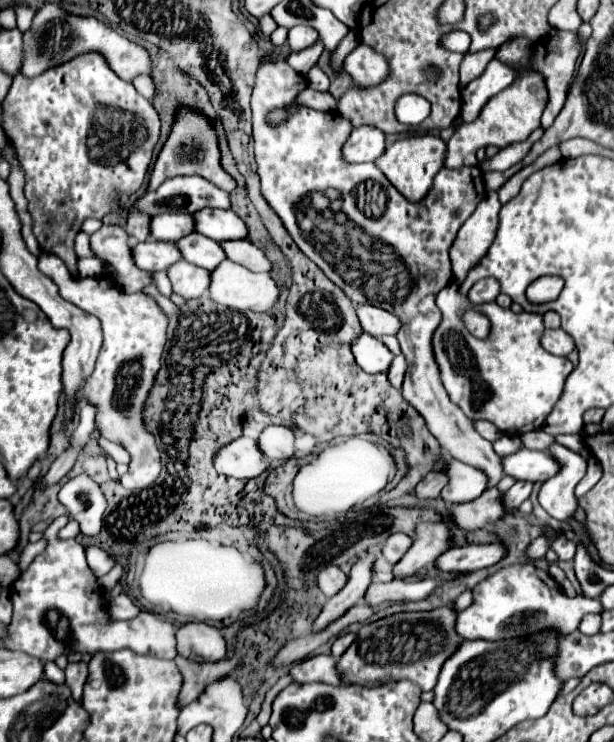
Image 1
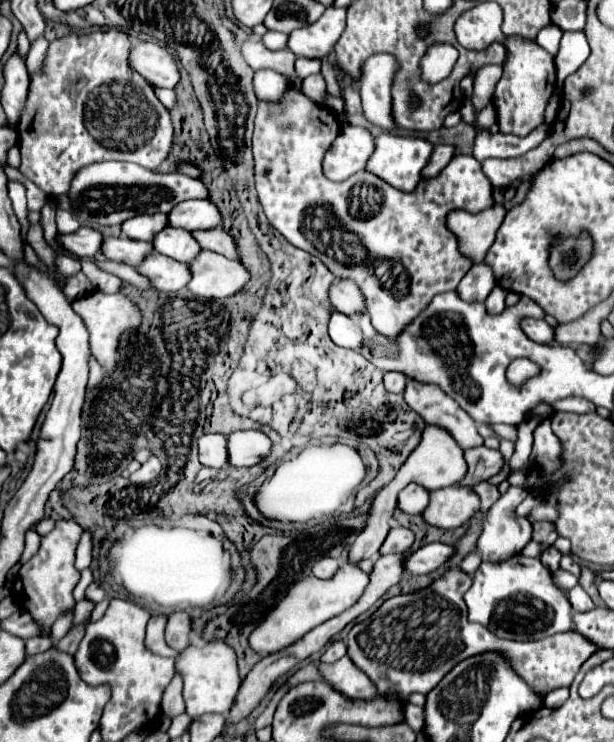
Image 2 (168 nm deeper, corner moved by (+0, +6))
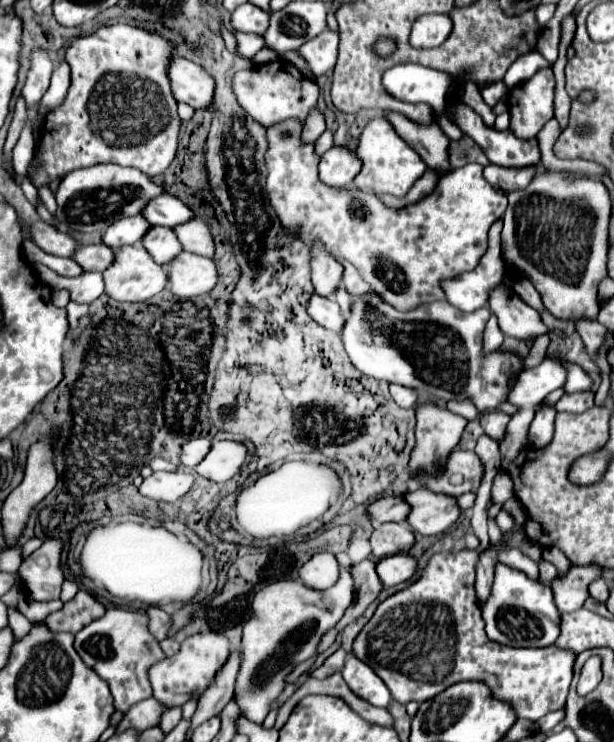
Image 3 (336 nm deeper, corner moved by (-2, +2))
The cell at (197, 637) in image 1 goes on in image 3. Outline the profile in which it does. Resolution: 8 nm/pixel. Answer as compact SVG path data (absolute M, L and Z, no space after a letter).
M148 607L146 609L148 617L150 617L150 633L162 641L164 637L168 637L168 629L170 629L170 615L158 607Z

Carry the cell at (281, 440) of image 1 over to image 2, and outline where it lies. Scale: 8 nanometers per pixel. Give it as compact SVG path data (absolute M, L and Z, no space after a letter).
M258 429L230 433L228 435L230 465L236 465L236 467L258 465L264 457L268 457L272 445L274 445L272 439Z

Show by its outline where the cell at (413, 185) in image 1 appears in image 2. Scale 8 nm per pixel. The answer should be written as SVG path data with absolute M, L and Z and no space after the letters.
M382 133L382 135L376 137L376 151L370 157L366 169L370 173L382 177L386 183L390 183L392 187L396 187L400 191L414 191L418 181L422 179L422 169L426 167L432 151L433 145L425 139Z

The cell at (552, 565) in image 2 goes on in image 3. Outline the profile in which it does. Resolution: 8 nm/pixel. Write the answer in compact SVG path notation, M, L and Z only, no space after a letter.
M540 561L540 563L538 563L538 571L540 571L540 573L538 573L538 581L540 581L542 585L548 585L548 583L556 577L556 573L558 573L556 567L554 567L552 563L548 563L548 561Z

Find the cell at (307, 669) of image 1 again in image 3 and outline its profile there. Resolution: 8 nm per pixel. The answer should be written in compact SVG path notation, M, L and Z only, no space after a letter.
M348 655L346 665L342 669L342 675L350 689L364 701L376 705L376 707L388 707L392 701L388 687L384 681L374 673L370 665L360 661L356 655Z

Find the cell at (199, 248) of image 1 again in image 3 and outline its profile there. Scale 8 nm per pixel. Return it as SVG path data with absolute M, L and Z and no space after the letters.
M150 227L142 237L142 245L152 255L152 259L164 267L182 251L174 231L166 227Z

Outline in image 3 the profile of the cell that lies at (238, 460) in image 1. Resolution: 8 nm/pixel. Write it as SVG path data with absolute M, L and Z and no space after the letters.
M190 439L182 445L180 463L186 467L194 467L194 465L198 465L198 461L202 461L202 457L206 457L208 451L210 451L208 439Z

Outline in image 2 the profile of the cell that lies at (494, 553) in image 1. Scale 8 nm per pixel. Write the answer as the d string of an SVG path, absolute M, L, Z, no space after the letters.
M430 543L420 547L418 551L414 551L408 561L406 561L406 569L412 575L426 575L436 571L440 565L444 565L446 561L450 561L456 553L454 545L446 545L446 543Z

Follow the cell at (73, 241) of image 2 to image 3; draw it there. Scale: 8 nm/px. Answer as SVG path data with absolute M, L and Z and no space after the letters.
M36 221L36 223L26 223L28 225L28 233L30 239L46 253L50 255L58 255L58 257L70 257L70 253L74 253L74 249L78 247L78 243L66 235L56 231L54 227L50 227L44 221Z

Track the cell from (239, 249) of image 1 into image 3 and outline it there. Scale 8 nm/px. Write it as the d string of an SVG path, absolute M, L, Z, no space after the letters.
M194 217L182 225L176 225L174 233L184 251L204 255L204 257L214 255L214 241L210 237L210 229L200 217Z

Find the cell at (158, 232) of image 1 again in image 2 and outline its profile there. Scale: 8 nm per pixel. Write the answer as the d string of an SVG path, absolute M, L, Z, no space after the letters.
M154 213L144 217L132 217L122 223L122 231L126 237L138 239L138 241L152 241L156 233L168 227L168 215L166 213Z

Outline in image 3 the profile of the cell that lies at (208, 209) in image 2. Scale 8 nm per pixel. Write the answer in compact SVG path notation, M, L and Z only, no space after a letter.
M160 195L154 201L148 201L146 207L142 209L142 217L150 225L164 225L164 227L174 227L184 221L190 221L194 213L174 195Z

